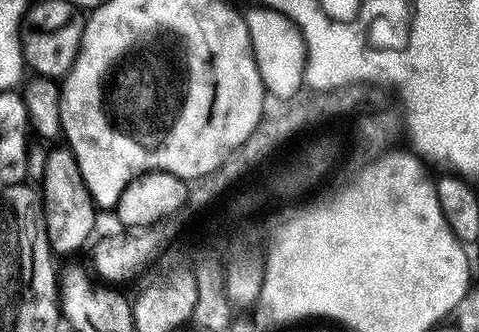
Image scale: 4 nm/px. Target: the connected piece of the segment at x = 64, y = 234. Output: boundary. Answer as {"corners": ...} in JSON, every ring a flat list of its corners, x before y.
{"corners":[[48,150,45,178,42,183,44,199,44,219,46,220,46,236,53,255,72,254,87,247,93,241,92,233,96,230,96,214,98,207,92,201,86,188,86,180,82,180,82,172,78,168,78,160,71,150]]}

